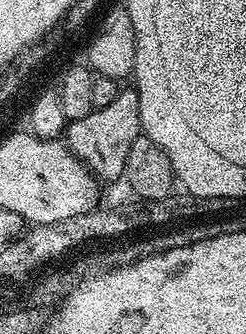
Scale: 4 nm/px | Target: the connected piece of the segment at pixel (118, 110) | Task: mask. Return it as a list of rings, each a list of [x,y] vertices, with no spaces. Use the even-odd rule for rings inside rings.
[[[119,90],[115,99],[103,107],[94,107],[83,119],[75,119],[64,132],[65,142],[74,156],[81,159],[99,180],[122,179],[126,173],[129,149],[136,137],[143,134],[138,92]]]

